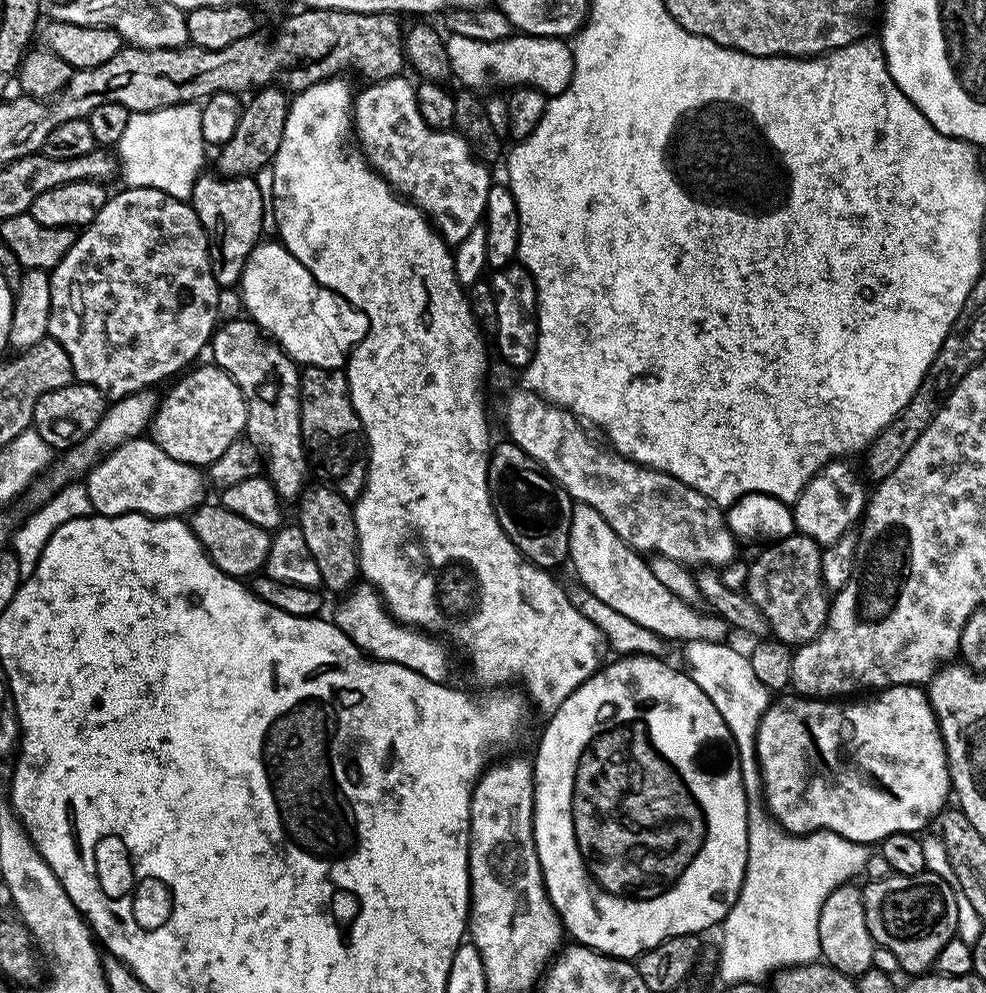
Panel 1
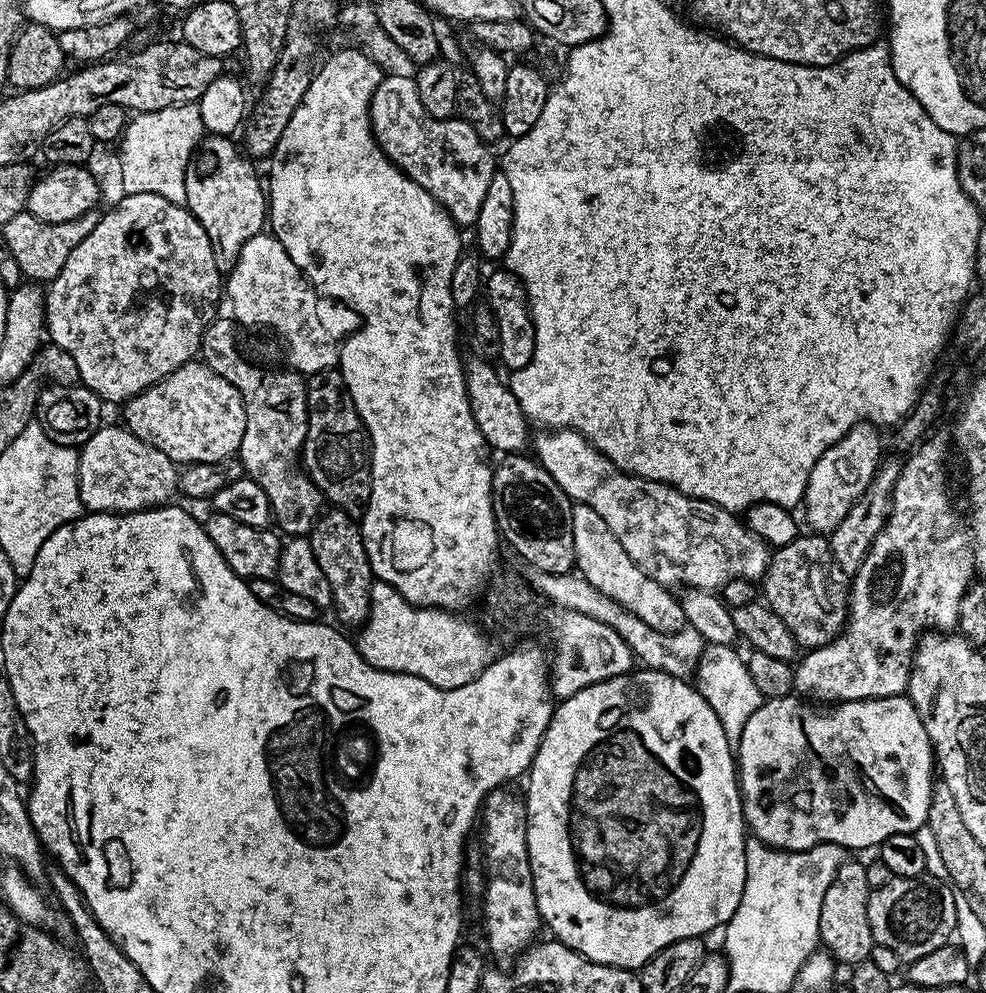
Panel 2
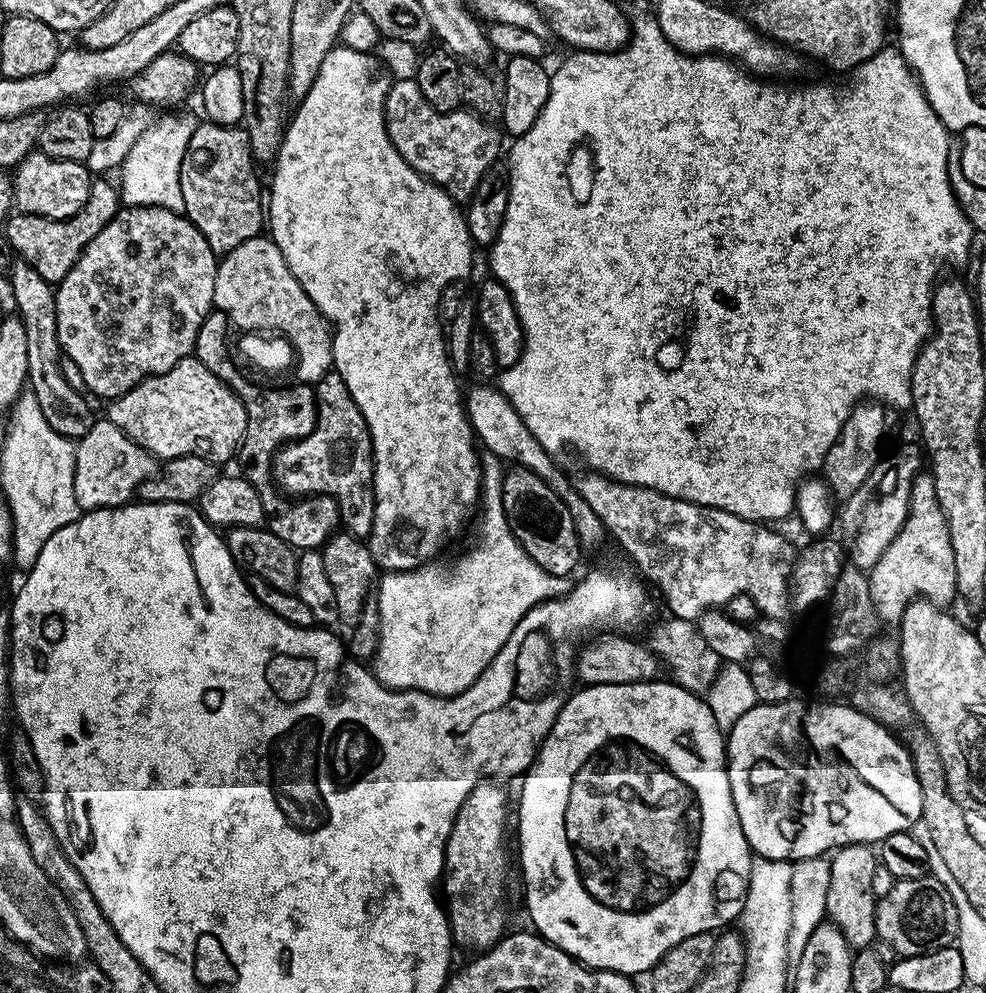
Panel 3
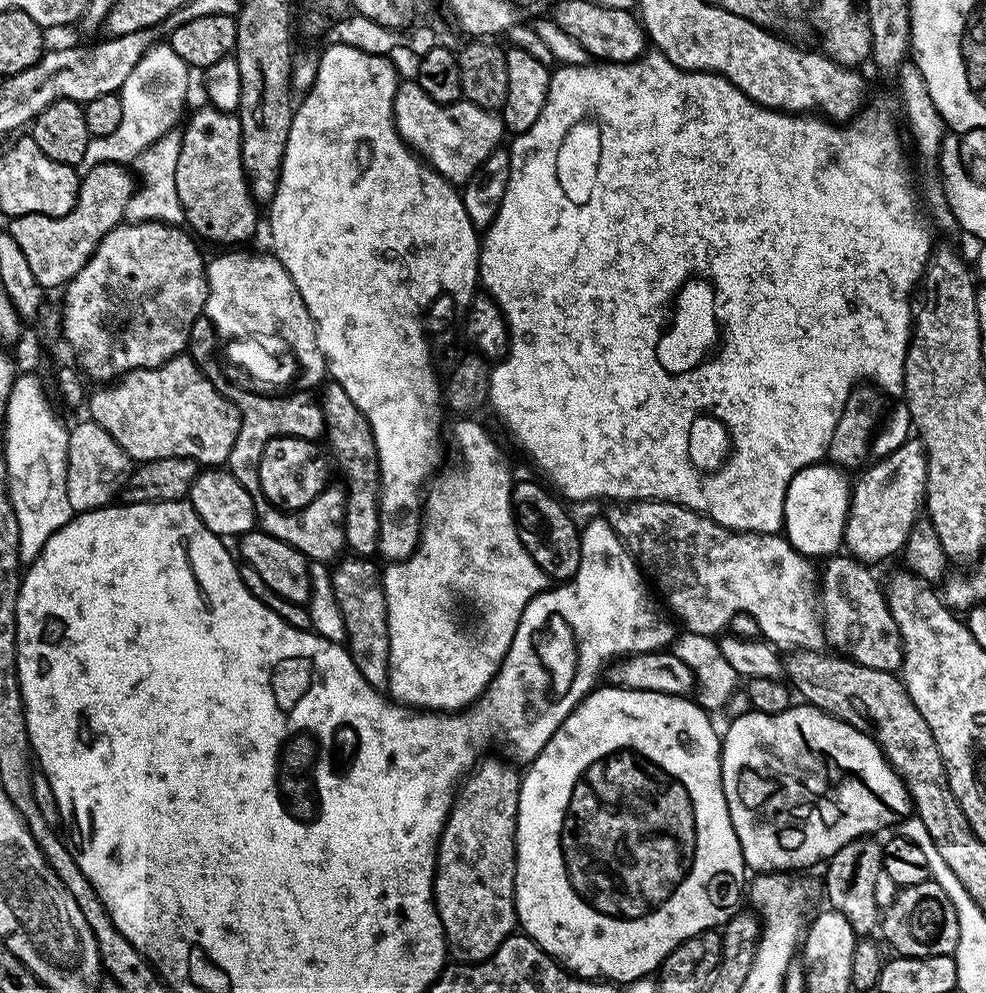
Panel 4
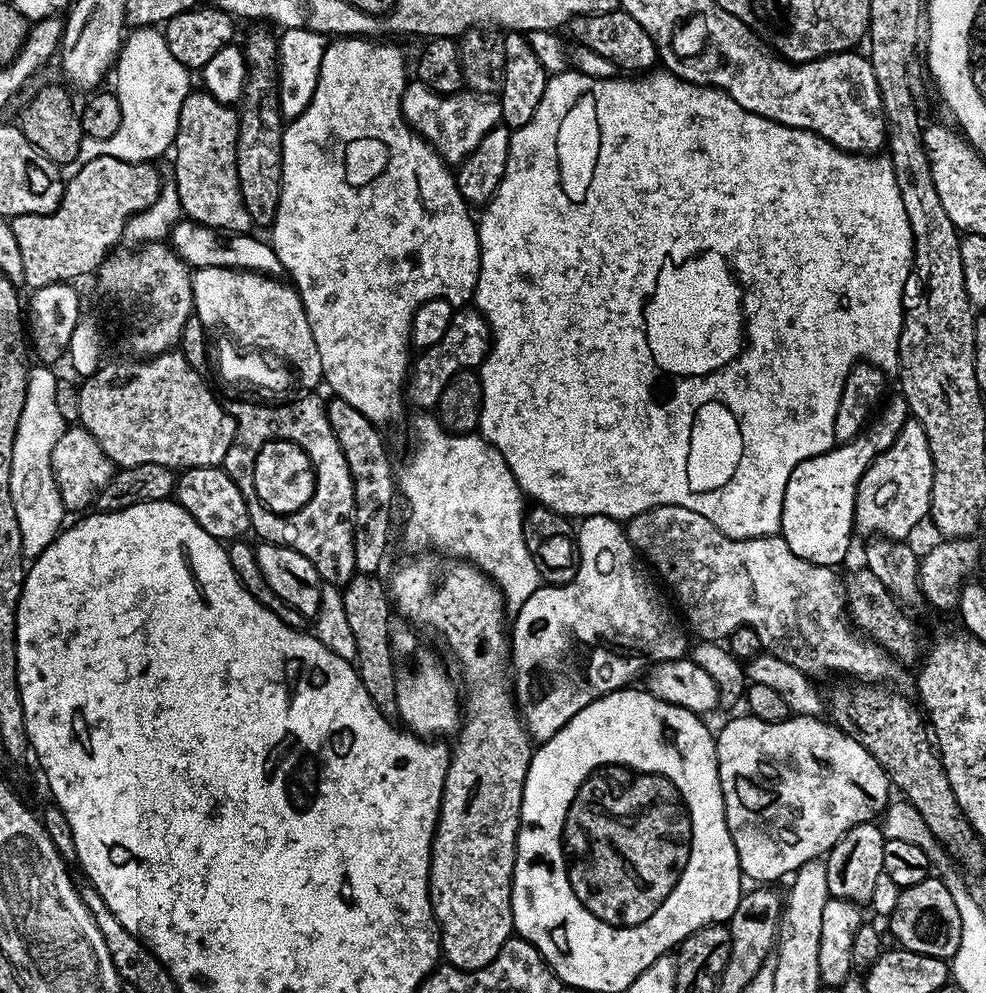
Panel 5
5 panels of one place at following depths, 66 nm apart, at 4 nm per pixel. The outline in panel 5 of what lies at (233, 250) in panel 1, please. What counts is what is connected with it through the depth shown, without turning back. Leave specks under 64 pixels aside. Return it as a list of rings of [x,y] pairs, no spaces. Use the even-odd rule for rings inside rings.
[[[203,90],[189,91],[182,102],[180,128],[176,131],[176,175],[174,181],[183,215],[220,232],[247,233],[253,227],[242,202],[236,169],[236,143],[240,117],[235,107],[218,102]]]

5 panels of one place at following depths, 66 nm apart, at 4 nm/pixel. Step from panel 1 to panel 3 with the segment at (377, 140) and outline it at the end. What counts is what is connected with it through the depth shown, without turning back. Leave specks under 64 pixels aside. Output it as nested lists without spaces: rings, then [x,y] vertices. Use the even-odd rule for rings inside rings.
[[[415,79],[397,80],[389,88],[384,121],[390,142],[407,164],[418,175],[425,176],[449,192],[457,202],[471,200],[482,174],[486,174],[486,170],[497,163],[501,136],[497,125],[467,110],[434,110],[434,106],[426,102],[422,90],[418,90]]]

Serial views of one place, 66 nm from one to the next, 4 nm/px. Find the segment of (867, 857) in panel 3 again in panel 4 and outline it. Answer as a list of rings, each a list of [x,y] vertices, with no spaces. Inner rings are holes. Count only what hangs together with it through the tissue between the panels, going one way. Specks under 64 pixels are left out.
[[[865,838],[863,840],[855,840],[846,846],[842,846],[842,850],[838,850],[827,861],[824,872],[824,892],[828,895],[827,907],[833,912],[843,914],[846,922],[850,922],[850,926],[855,930],[857,937],[868,938],[877,931],[878,925],[882,919],[882,909],[878,906],[878,902],[874,902],[874,885],[878,874],[884,870],[884,850],[879,843],[875,844],[875,839]]]

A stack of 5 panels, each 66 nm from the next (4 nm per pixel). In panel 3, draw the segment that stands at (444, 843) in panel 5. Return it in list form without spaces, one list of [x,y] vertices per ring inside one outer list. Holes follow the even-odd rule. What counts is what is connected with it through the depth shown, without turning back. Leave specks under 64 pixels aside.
[[[481,782],[466,798],[462,810],[450,832],[444,847],[444,875],[442,877],[442,900],[446,905],[452,943],[457,949],[465,948],[468,954],[480,954],[494,947],[505,935],[508,912],[504,909],[504,883],[508,880],[508,848],[504,839],[508,832],[508,796],[496,782]]]

